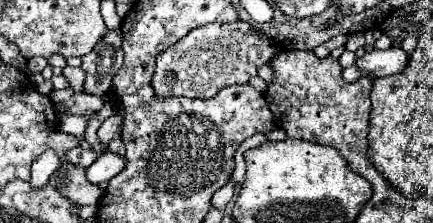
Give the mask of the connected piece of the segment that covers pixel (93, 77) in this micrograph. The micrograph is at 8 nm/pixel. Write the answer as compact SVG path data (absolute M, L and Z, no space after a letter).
M108 30L92 52L82 56L82 70L86 72L84 88L88 94L98 94L108 100L108 90L114 74L124 62L122 30Z

